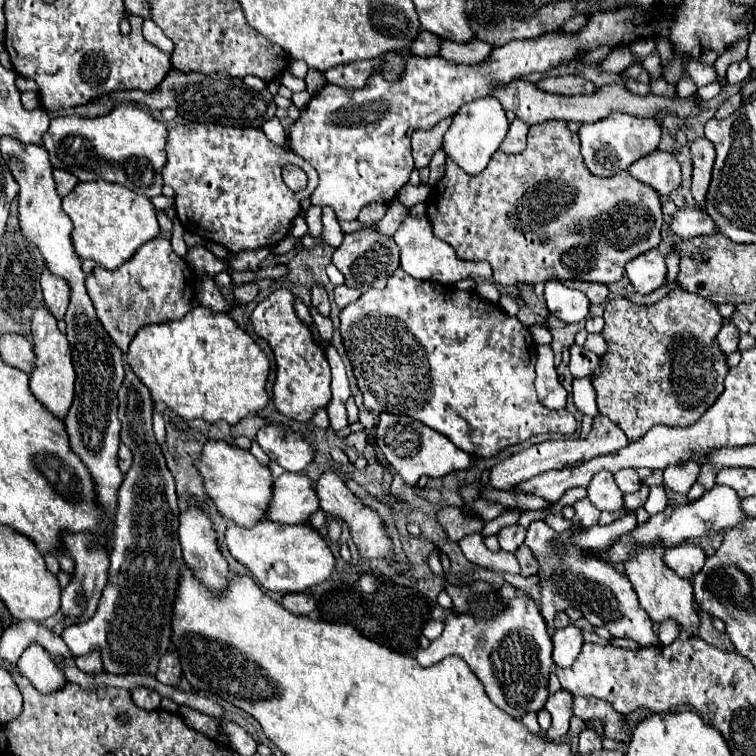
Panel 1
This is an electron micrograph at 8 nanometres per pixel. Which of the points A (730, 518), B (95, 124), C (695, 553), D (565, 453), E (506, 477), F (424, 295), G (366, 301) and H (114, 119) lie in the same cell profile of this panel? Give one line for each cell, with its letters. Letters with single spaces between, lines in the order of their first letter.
A
B H
C
D E
F G

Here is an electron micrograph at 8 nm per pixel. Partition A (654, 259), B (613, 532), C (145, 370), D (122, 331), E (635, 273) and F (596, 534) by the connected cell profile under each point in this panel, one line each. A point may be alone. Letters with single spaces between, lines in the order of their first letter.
A E
B F
C
D

